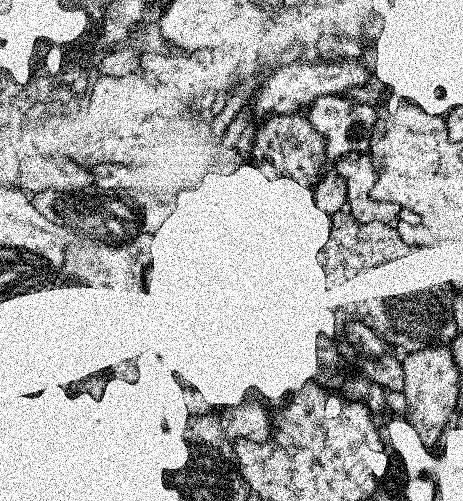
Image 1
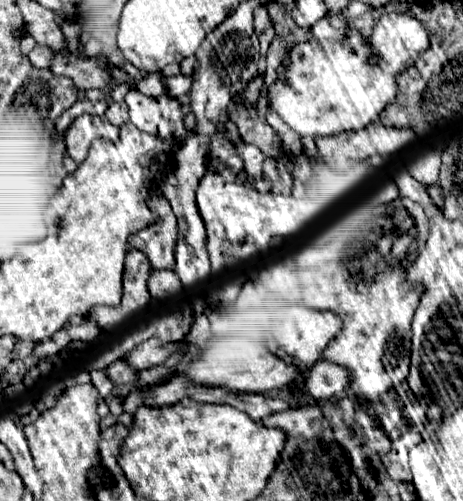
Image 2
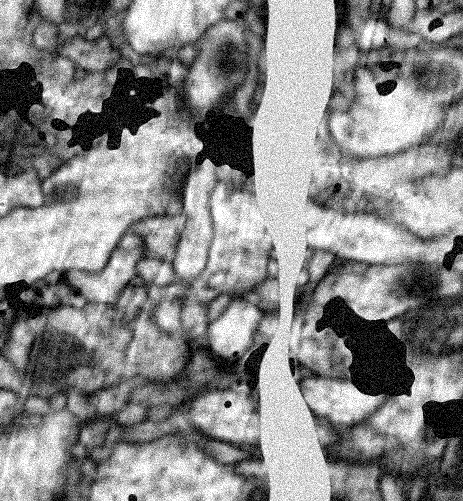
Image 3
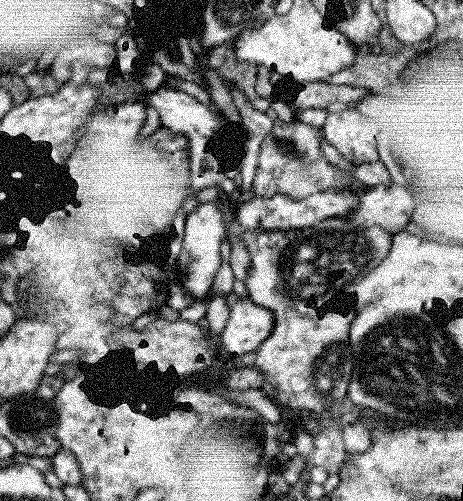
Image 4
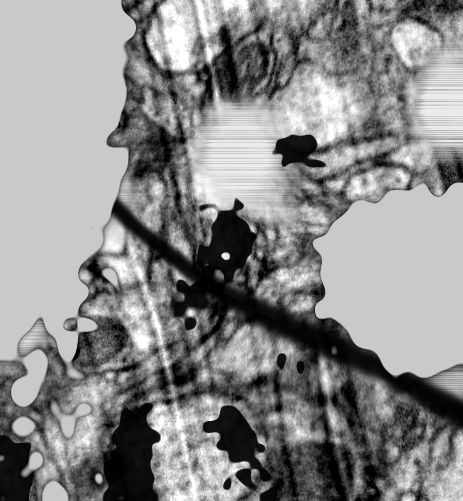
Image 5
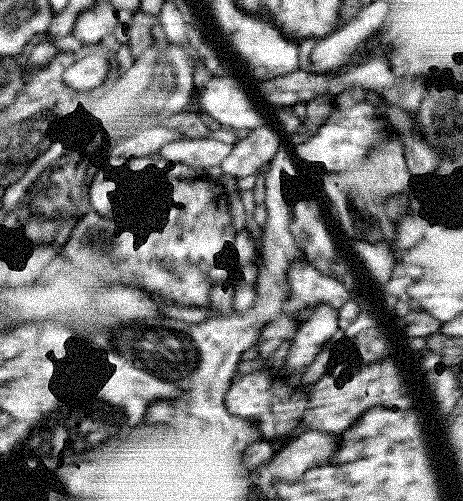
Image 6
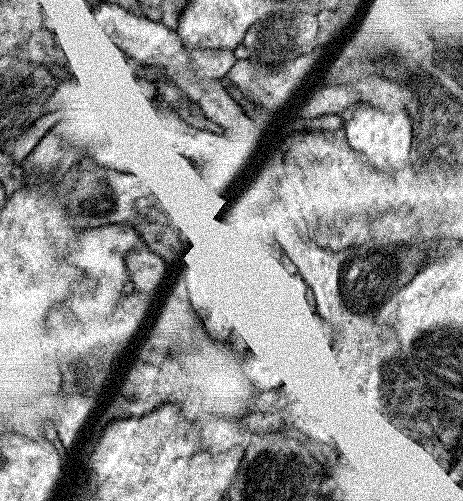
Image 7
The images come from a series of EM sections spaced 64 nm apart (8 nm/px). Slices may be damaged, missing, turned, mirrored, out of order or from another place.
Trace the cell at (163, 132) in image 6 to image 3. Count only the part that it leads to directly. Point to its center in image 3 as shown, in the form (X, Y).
(462, 188)

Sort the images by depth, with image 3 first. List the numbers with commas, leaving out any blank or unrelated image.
3, 2, 5, 4, 1, 7, 6

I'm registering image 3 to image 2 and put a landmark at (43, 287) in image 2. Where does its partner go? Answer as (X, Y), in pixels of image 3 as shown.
(26, 247)

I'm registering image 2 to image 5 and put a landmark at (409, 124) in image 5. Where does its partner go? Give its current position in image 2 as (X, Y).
(410, 124)

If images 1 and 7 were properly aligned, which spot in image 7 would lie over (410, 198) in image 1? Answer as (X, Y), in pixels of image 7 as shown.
(46, 296)

